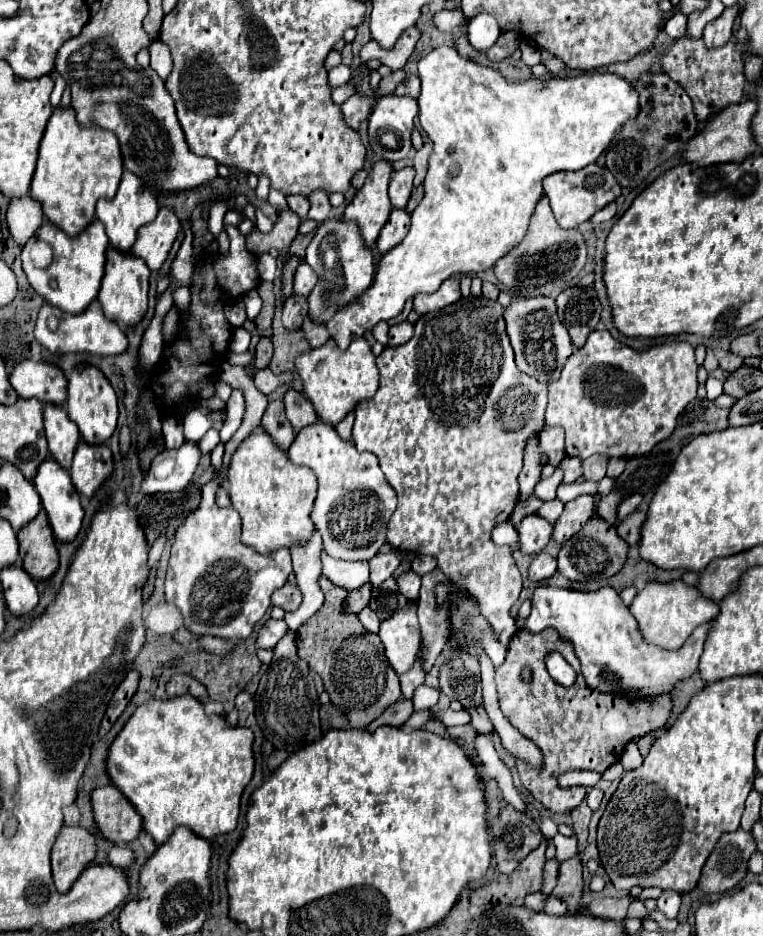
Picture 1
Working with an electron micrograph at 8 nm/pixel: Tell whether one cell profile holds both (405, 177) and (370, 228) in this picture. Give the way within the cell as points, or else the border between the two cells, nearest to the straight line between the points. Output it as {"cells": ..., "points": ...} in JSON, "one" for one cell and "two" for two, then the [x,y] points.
{"cells":"two","points":[[394,209],[390,201],[390,196],[388,195],[388,187],[392,178],[392,173],[394,173],[395,170]]}

